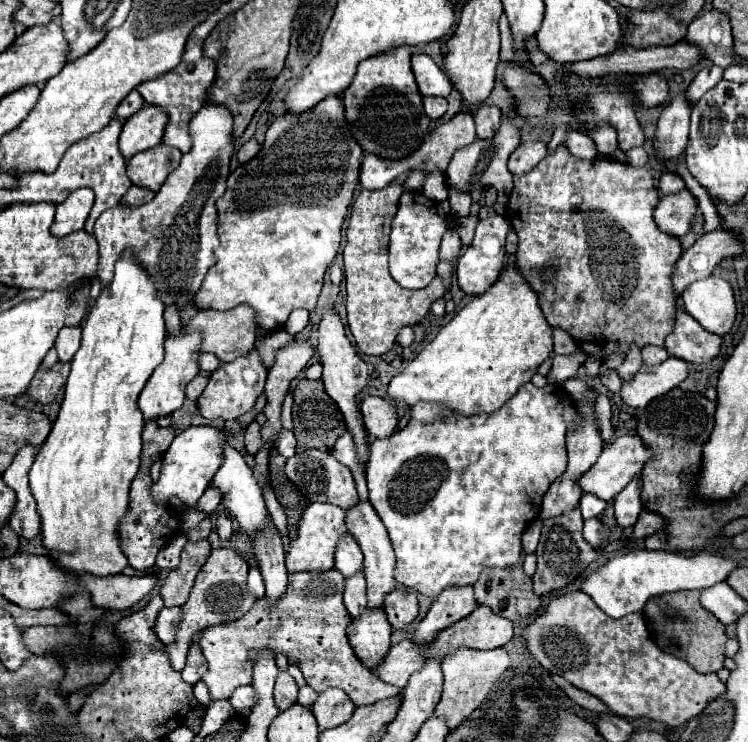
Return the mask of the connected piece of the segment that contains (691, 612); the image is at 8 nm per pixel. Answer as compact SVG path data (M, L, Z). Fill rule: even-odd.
M684 590L674 594L662 594L656 598L650 598L642 610L650 638L656 642L656 646L676 658L686 660L696 672L710 674L718 672L724 662L724 644L726 644L726 626L708 610L704 610L698 602L698 592ZM666 610L672 610L674 614L666 614Z

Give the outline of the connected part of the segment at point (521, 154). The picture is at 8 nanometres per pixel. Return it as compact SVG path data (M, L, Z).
M536 140L536 142L522 142L510 156L508 160L508 170L512 174L526 174L530 172L530 168L536 166L536 162L540 162L546 156L548 148L544 142Z

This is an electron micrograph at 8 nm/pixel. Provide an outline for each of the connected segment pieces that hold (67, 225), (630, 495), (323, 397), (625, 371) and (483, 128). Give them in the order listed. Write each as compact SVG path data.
M88 188L74 190L62 204L56 206L54 224L50 228L52 236L68 236L76 230L82 230L86 224L86 218L94 204L94 192Z
M640 474L632 478L632 482L614 498L614 510L616 510L616 522L626 528L634 526L638 520L638 514L642 512L640 502L640 490L642 490L642 478Z
M298 380L294 386L294 436L296 436L296 452L304 452L306 448L318 448L330 452L334 442L346 432L346 422L336 402L326 394L322 380Z
M630 344L628 352L626 352L626 360L624 360L624 364L620 366L620 370L618 370L620 378L630 378L632 374L636 374L638 368L640 368L640 364L642 364L640 348L638 348L636 344Z
M480 104L474 112L474 122L476 122L476 130L478 130L478 138L492 138L500 126L500 118L502 112L498 106L492 104Z

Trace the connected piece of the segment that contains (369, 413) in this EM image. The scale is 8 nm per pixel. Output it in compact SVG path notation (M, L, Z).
M366 396L360 402L360 412L364 416L364 426L370 436L390 436L396 430L398 416L396 408L384 398Z

